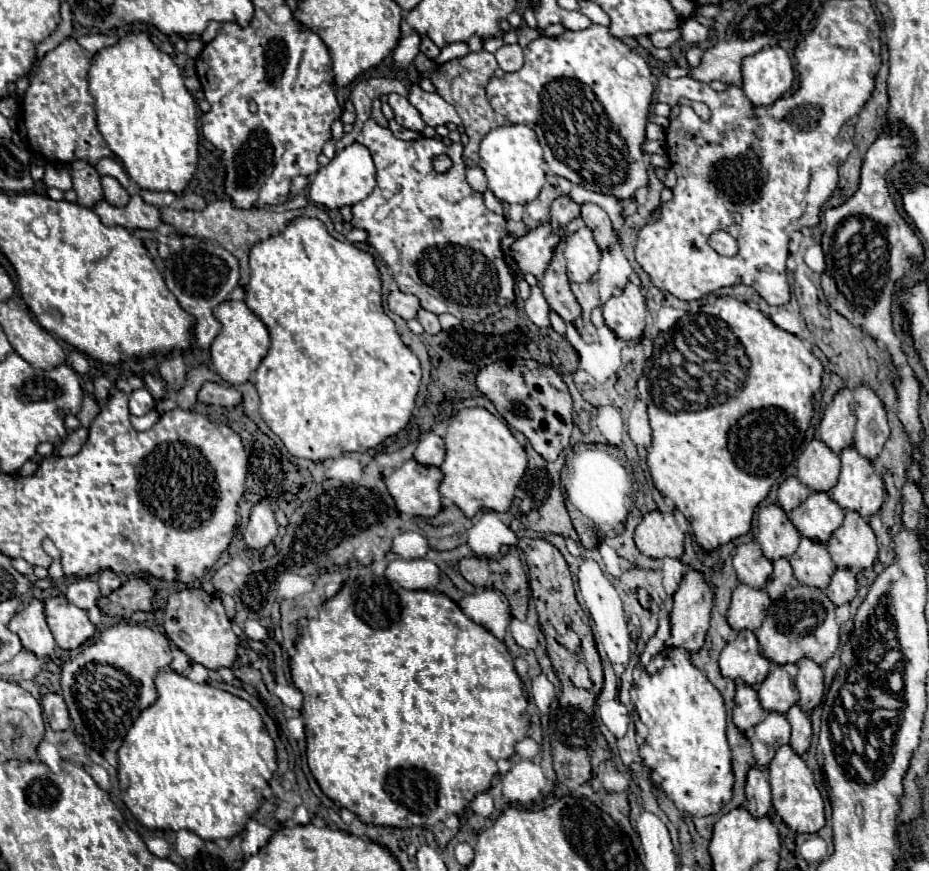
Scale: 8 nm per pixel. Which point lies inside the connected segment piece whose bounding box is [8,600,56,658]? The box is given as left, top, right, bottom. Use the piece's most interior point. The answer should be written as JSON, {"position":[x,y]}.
{"position":[30,625]}

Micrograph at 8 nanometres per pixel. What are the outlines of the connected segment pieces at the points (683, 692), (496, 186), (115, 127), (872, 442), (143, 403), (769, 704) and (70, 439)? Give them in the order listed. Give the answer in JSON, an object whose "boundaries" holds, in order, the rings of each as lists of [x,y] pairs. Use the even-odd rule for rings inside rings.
{"boundaries":[[[[664,648],[656,654],[650,664],[642,670],[638,682],[638,700],[634,702],[636,714],[648,728],[646,742],[658,756],[656,772],[662,776],[662,790],[674,802],[674,806],[690,816],[710,816],[718,814],[732,798],[734,788],[734,770],[730,746],[726,740],[726,708],[718,690],[710,680],[694,668],[686,650]]],[[[504,124],[490,130],[480,142],[480,164],[486,178],[488,188],[494,196],[508,204],[526,204],[534,200],[544,186],[546,166],[542,158],[542,148],[534,130],[526,124]]],[[[128,34],[118,44],[100,50],[92,68],[88,70],[90,94],[96,100],[96,120],[98,130],[104,136],[108,148],[122,162],[128,178],[140,190],[152,192],[172,192],[182,196],[188,188],[190,180],[198,168],[198,118],[196,118],[196,102],[192,94],[186,90],[182,74],[174,60],[160,52],[148,34]]],[[[858,384],[854,388],[854,400],[856,400],[856,416],[858,416],[854,446],[862,456],[874,460],[890,436],[886,410],[878,394],[866,384]]],[[[134,390],[134,392],[130,392],[130,412],[134,416],[144,416],[150,410],[154,410],[154,406],[156,406],[156,402],[150,396],[148,390]]],[[[796,664],[770,666],[770,672],[758,690],[762,708],[778,710],[782,714],[788,712],[788,708],[800,698],[798,688],[796,688],[796,676],[798,676]]],[[[78,428],[78,430],[70,432],[70,434],[66,436],[64,444],[62,444],[64,450],[60,450],[58,454],[60,454],[60,456],[72,456],[72,454],[76,454],[76,452],[80,450],[80,446],[86,442],[86,438],[88,438],[88,430],[86,430],[86,428]]]]}

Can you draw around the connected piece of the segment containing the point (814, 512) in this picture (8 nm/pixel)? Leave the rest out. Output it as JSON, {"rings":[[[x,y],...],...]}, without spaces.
{"rings":[[[810,492],[810,496],[790,512],[790,520],[802,536],[826,542],[842,524],[844,508],[830,492]]]}

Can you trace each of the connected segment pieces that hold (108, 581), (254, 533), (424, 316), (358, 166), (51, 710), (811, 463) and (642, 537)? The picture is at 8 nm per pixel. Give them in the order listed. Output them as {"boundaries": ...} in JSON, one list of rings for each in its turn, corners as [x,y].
{"boundaries":[[[[102,570],[102,572],[98,574],[96,582],[98,582],[98,586],[100,586],[100,594],[102,594],[102,596],[106,596],[106,594],[110,594],[110,592],[114,592],[116,588],[122,586],[122,580],[120,580],[118,574],[114,574],[112,570]]],[[[256,504],[250,514],[250,522],[244,530],[244,540],[250,550],[264,550],[278,534],[278,522],[274,520],[274,512],[266,504]]],[[[420,308],[416,320],[424,326],[424,330],[426,330],[428,334],[438,334],[438,332],[440,332],[440,322],[438,322],[438,316],[436,316],[436,314]]],[[[352,144],[338,152],[326,168],[320,168],[308,186],[308,198],[328,210],[340,210],[342,206],[354,206],[364,200],[376,186],[376,170],[370,152],[362,144]]],[[[46,694],[42,698],[42,710],[44,710],[44,716],[48,718],[48,724],[54,732],[66,730],[70,726],[70,716],[68,716],[66,704],[62,702],[60,694]]],[[[814,438],[800,454],[796,474],[810,490],[830,490],[840,474],[840,458],[822,440]]],[[[658,510],[644,514],[636,526],[634,542],[648,558],[680,558],[684,552],[684,532],[678,528],[672,514]]]]}

